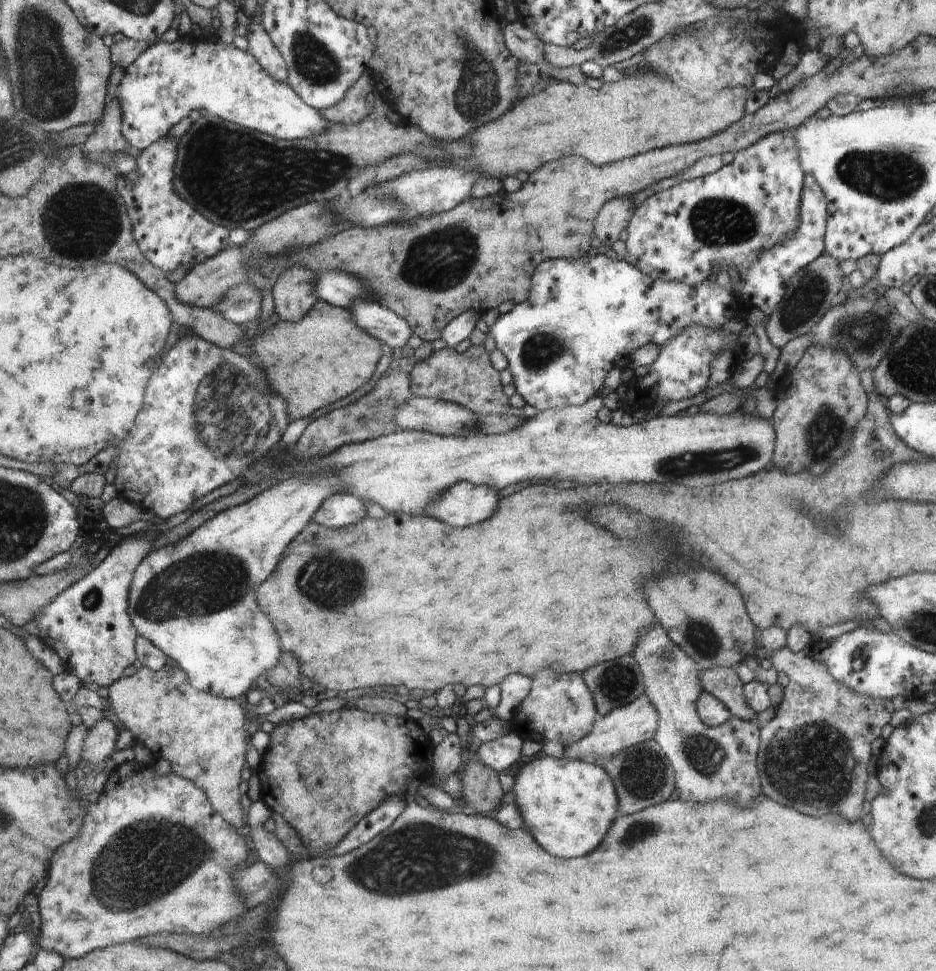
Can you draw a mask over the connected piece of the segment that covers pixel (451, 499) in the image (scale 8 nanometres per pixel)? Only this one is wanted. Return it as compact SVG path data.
M459 482L445 491L437 502L428 514L460 528L488 520L498 508L498 496L489 483Z

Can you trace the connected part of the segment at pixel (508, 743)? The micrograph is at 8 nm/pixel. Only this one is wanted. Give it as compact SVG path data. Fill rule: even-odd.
M508 733L506 736L490 742L475 744L473 756L500 774L502 770L510 768L512 764L516 764L520 760L520 756L522 756L520 749L523 742L524 738L519 734Z

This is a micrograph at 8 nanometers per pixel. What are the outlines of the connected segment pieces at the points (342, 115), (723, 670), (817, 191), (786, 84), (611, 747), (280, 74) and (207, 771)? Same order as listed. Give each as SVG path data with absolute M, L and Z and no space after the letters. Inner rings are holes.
M367 71L351 86L350 92L334 106L319 110L320 116L334 124L356 124L370 114L366 96L371 94L373 74Z
M712 667L699 672L703 690L713 694L731 712L732 716L745 721L756 721L757 713L747 705L743 683L734 667Z
M813 174L804 175L800 200L802 206L799 210L799 224L792 238L760 253L746 267L746 272L739 276L738 281L731 280L724 288L717 283L710 286L707 281L689 287L683 282L650 278L636 265L608 258L602 253L594 257L584 255L577 259L542 262L536 268L534 278L531 278L534 284L527 300L515 304L511 311L500 315L486 333L494 336L496 349L506 356L516 392L526 404L540 411L581 405L598 395L606 374L614 368L614 358L624 360L632 357L644 345L652 343L663 347L695 325L705 326L706 330L722 329L727 320L734 318L739 311L743 314L749 307L758 308L766 318L769 317L784 298L792 276L826 252L828 198Z
M810 49L804 50L798 65L777 82L781 92L791 92L803 80L810 79L818 74L829 61L830 58L826 54L820 53L818 49L813 51Z
M639 696L627 705L612 709L606 716L596 721L590 734L573 743L572 745L563 745L559 742L542 741L543 748L540 751L541 756L546 755L554 758L580 759L592 755L600 759L601 764L606 759L630 748L632 745L650 741L655 738L659 728L659 712L646 696Z
M255 14L252 17L248 17L247 19L251 19L250 24L248 25L248 35L246 36L248 44L249 44L249 51L259 60L260 64L264 67L265 71L268 71L278 82L284 81L286 83L287 80L287 66L282 58L281 52L277 49L277 46L271 41L269 32L262 26L262 23L259 21L258 14Z
M176 662L166 665L161 671L142 667L132 676L123 676L109 687L107 707L122 727L133 733L135 743L144 744L153 752L154 759L164 758L171 763L176 774L186 777L203 787L211 798L215 809L235 827L242 827L245 815L240 808L240 774L244 768L244 754L249 744L244 736L244 714L235 699L197 689L191 676Z

